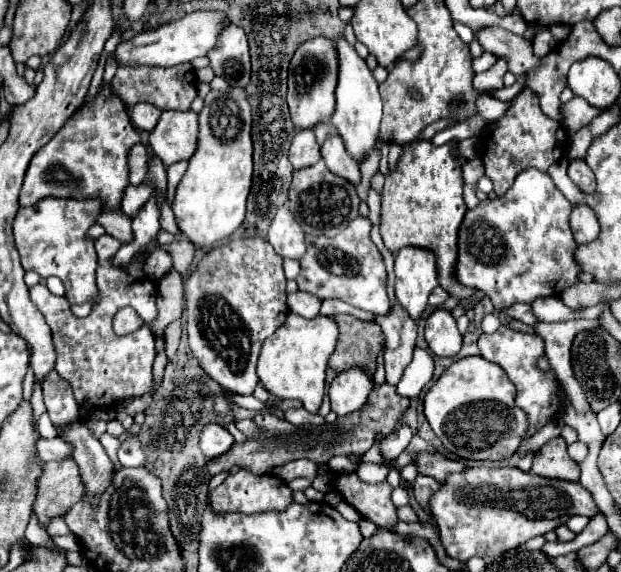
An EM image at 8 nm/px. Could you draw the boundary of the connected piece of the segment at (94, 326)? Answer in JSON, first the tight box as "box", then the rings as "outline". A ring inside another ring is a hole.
{"box":[29,234,157,408],"outline":[[[103,234],[97,240],[97,286],[101,292],[101,302],[87,318],[77,318],[71,312],[69,302],[51,294],[45,284],[39,282],[29,288],[31,302],[43,314],[53,332],[53,342],[57,348],[55,370],[71,384],[79,406],[89,404],[93,408],[115,408],[119,402],[133,396],[143,396],[151,390],[151,366],[155,360],[155,334],[151,330],[151,322],[157,318],[157,284],[145,274],[143,262],[137,258],[123,266],[113,264],[113,256],[121,246],[123,244],[109,234]],[[125,306],[131,306],[143,324],[131,334],[117,336],[113,332],[113,316]]]}

